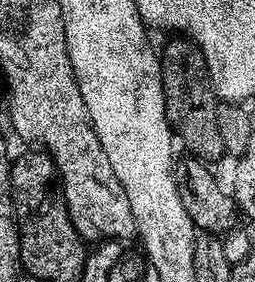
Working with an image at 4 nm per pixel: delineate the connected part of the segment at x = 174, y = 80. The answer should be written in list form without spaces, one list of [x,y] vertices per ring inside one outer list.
[[[169,37],[165,48],[160,48],[161,80],[165,94],[165,112],[169,126],[190,147],[192,154],[202,161],[222,158],[225,155],[223,137],[219,137],[217,108],[219,100],[209,80],[207,57],[203,51],[188,37]]]

